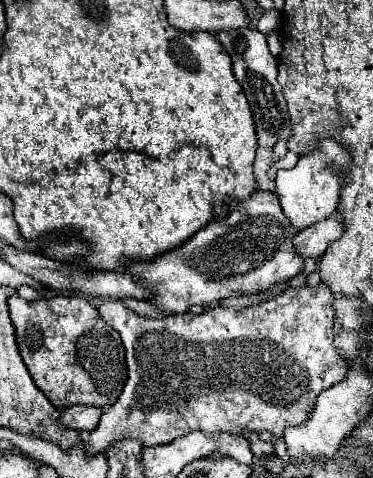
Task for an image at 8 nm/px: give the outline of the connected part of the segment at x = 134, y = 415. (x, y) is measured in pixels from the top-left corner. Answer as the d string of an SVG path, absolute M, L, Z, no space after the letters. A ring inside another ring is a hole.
M325 283L317 287L289 287L273 299L245 309L213 307L201 315L183 313L165 319L141 317L127 309L121 301L107 301L97 307L101 317L119 331L127 351L127 383L117 399L103 415L97 429L91 433L87 455L105 453L113 439L133 435L147 445L171 443L191 431L231 433L241 431L271 431L283 437L287 427L301 425L309 419L321 391L341 383L347 377L349 363L337 353L333 345L335 307L331 289Z

